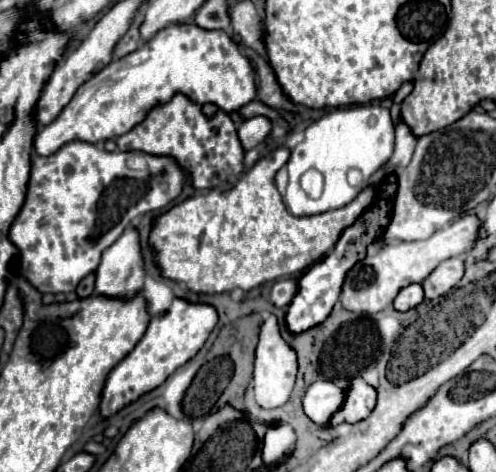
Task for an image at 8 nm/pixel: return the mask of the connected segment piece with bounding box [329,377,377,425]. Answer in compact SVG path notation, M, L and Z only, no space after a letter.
M355 377L347 389L343 407L335 411L335 415L329 419L329 425L341 425L341 423L357 423L365 419L373 407L375 407L377 391L367 385L361 377Z

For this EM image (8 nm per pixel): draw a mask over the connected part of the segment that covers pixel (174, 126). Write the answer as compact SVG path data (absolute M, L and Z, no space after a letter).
M177 93L171 101L153 107L139 125L117 137L117 149L175 159L197 191L213 189L229 177L239 177L245 171L245 149L239 143L237 127L229 113L217 109L215 115L207 117L201 111L201 105L193 103L183 93Z

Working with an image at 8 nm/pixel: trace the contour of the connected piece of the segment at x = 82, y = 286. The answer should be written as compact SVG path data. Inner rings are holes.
M91 273L91 275L87 275L87 277L79 283L79 287L77 287L77 297L79 297L79 299L91 297L91 295L93 295L93 283L95 283L95 275Z

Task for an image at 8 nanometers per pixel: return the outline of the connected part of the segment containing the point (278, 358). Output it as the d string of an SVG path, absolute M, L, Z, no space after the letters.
M269 315L265 323L261 325L259 340L255 350L255 371L253 371L253 389L255 389L255 399L263 409L275 409L287 403L289 393L295 385L295 373L297 373L297 359L295 351L283 341L279 335L277 319L275 315Z

